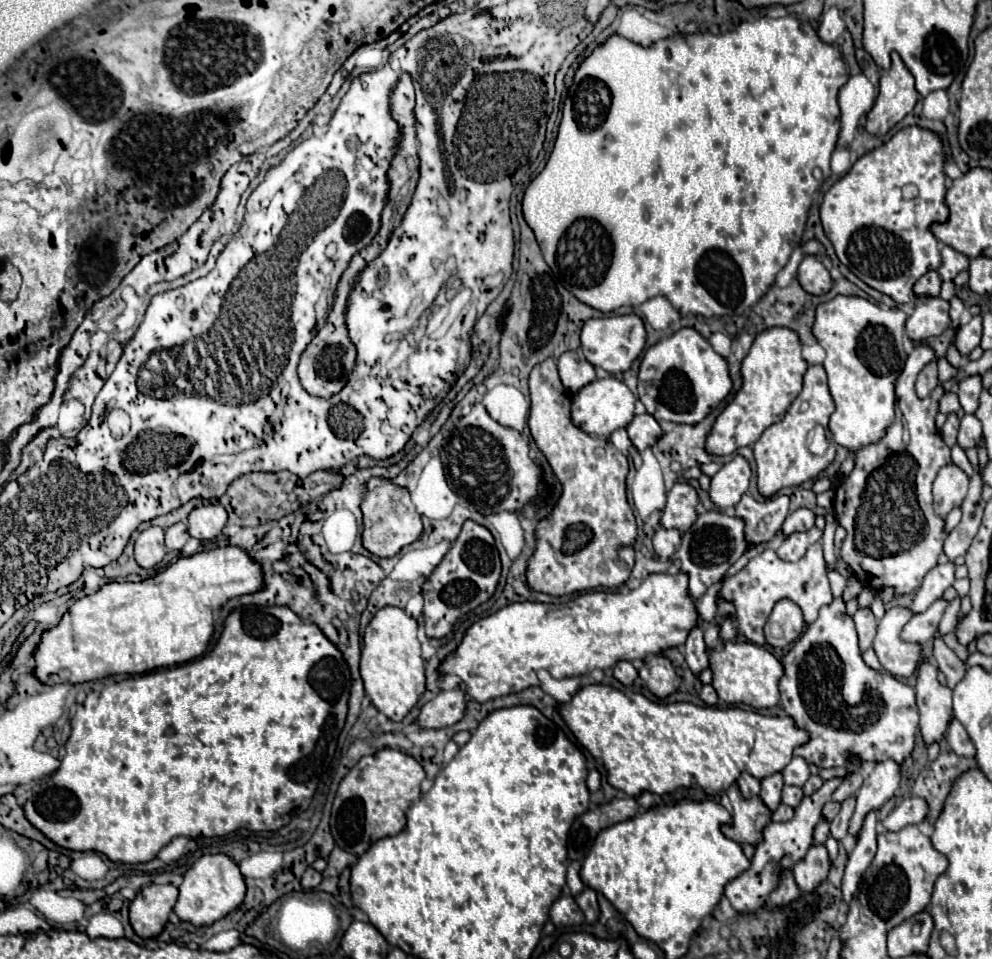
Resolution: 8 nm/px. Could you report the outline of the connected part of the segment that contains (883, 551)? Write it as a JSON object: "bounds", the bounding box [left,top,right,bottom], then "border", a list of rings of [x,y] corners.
{"bounds":[833,342,951,594],"border":[[[917,342],[907,356],[905,368],[899,374],[895,382],[895,420],[887,428],[885,436],[869,446],[863,446],[859,450],[853,450],[855,454],[855,468],[851,474],[841,482],[833,508],[839,524],[847,530],[845,544],[841,546],[841,558],[849,564],[853,576],[867,588],[879,590],[883,586],[893,586],[897,594],[909,594],[915,592],[925,574],[937,566],[937,558],[943,552],[943,542],[947,534],[943,532],[943,518],[933,510],[933,496],[931,496],[931,484],[935,482],[937,472],[951,462],[951,450],[943,442],[939,430],[935,428],[935,416],[939,412],[939,400],[945,390],[937,386],[931,396],[919,398],[915,394],[915,378],[921,372],[921,368],[935,360],[935,350],[927,342]]]}

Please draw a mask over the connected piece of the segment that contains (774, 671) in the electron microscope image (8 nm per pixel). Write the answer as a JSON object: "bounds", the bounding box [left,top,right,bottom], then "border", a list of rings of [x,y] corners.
{"bounds":[707,640,783,708],"border":[[[727,640],[719,650],[707,648],[709,668],[713,672],[713,688],[727,704],[747,704],[751,708],[771,708],[779,704],[779,680],[783,676],[781,662],[759,644]]]}

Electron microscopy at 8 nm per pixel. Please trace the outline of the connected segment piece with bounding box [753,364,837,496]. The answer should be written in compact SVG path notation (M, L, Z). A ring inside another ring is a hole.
M811 364L803 376L803 390L791 402L783 420L771 424L753 446L755 462L757 462L757 486L763 496L773 496L781 488L795 488L809 478L817 478L819 472L823 472L833 462L835 448L837 448L833 440L829 440L829 450L823 456L811 454L805 442L807 432L817 424L825 426L827 430L827 422L833 410L835 410L835 404L829 394L825 368L821 364Z

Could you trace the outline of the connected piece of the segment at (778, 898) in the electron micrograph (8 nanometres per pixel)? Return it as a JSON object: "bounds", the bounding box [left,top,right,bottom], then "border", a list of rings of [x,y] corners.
{"bounds":[769,868,799,906],"border":[[[785,868],[781,872],[781,878],[779,878],[779,886],[771,892],[769,896],[769,902],[775,904],[775,906],[783,906],[783,904],[789,904],[791,900],[799,898],[799,886],[795,884],[795,878],[793,878],[793,872],[789,868]]]}

